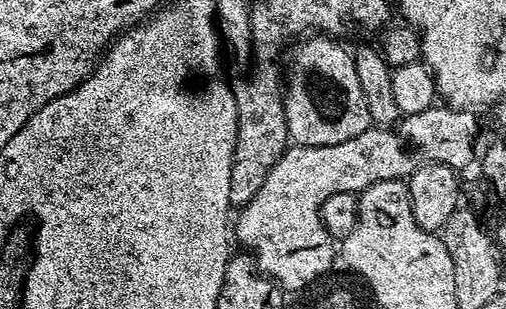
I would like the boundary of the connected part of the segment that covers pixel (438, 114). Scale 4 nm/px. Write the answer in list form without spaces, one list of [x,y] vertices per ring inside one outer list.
[[[434,106],[419,110],[419,114],[402,115],[399,124],[405,127],[405,136],[396,127],[379,128],[371,126],[347,142],[335,146],[303,146],[293,144],[286,147],[284,154],[271,166],[263,186],[255,190],[251,202],[240,205],[235,216],[235,240],[242,244],[244,251],[256,260],[261,260],[262,268],[280,276],[287,285],[304,284],[315,272],[330,271],[335,264],[335,240],[329,235],[321,220],[321,207],[331,194],[360,194],[380,180],[405,180],[420,164],[445,164],[448,168],[460,170],[474,163],[475,149],[483,132],[483,124],[476,120],[472,111],[448,106]]]

